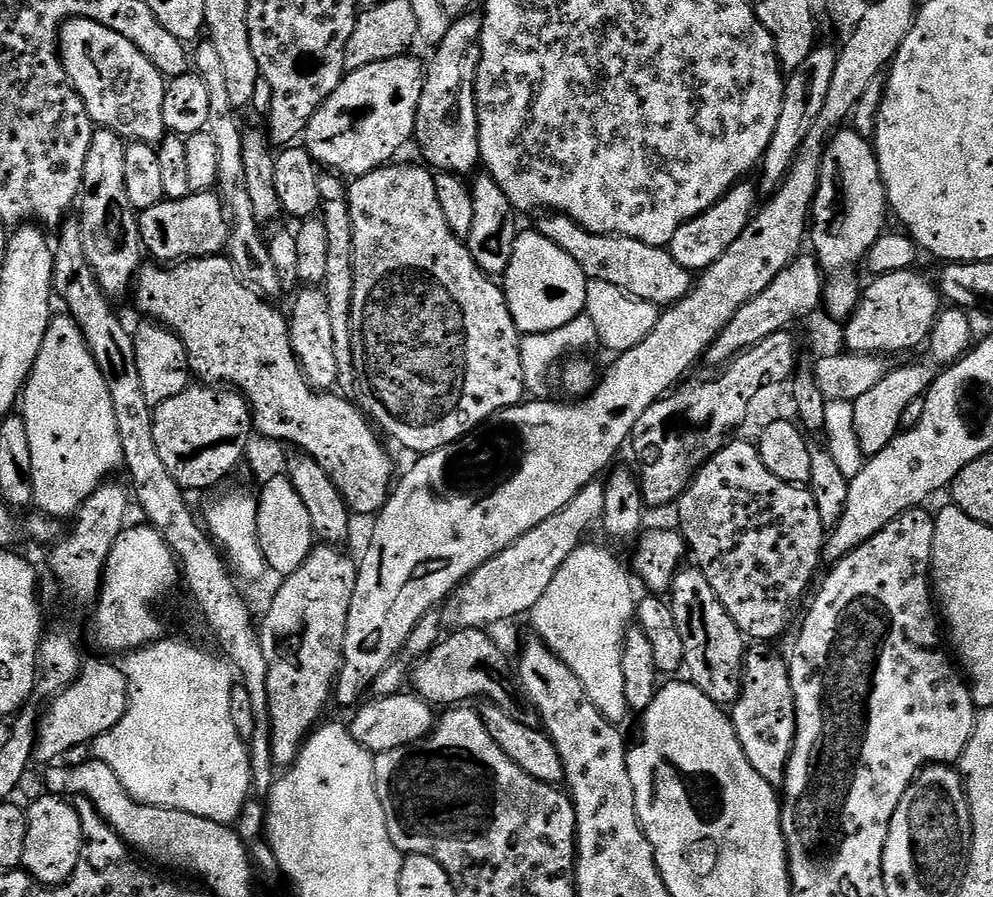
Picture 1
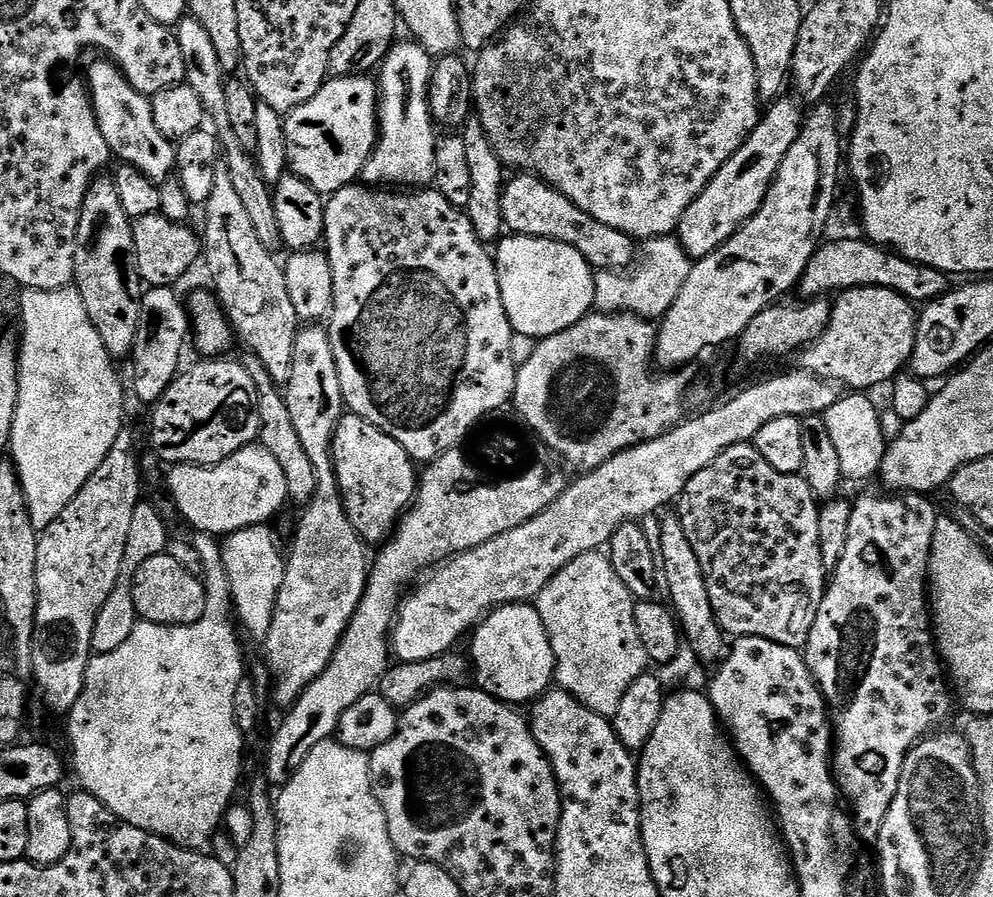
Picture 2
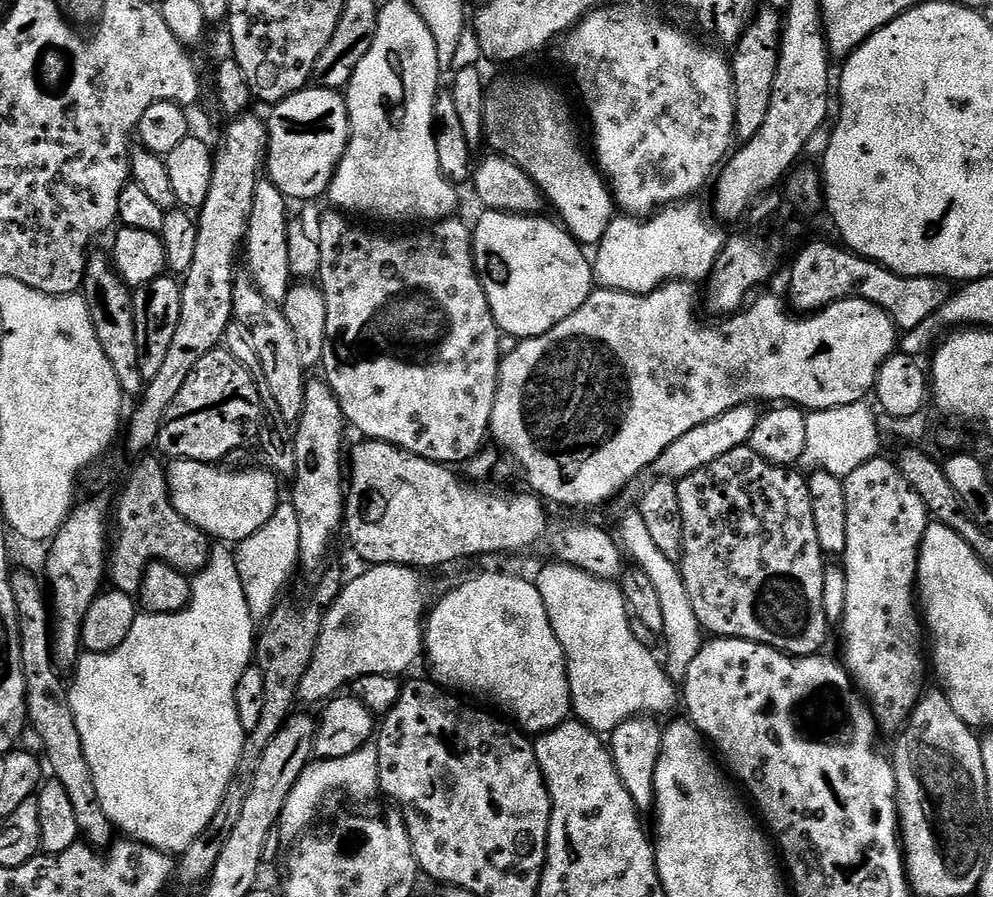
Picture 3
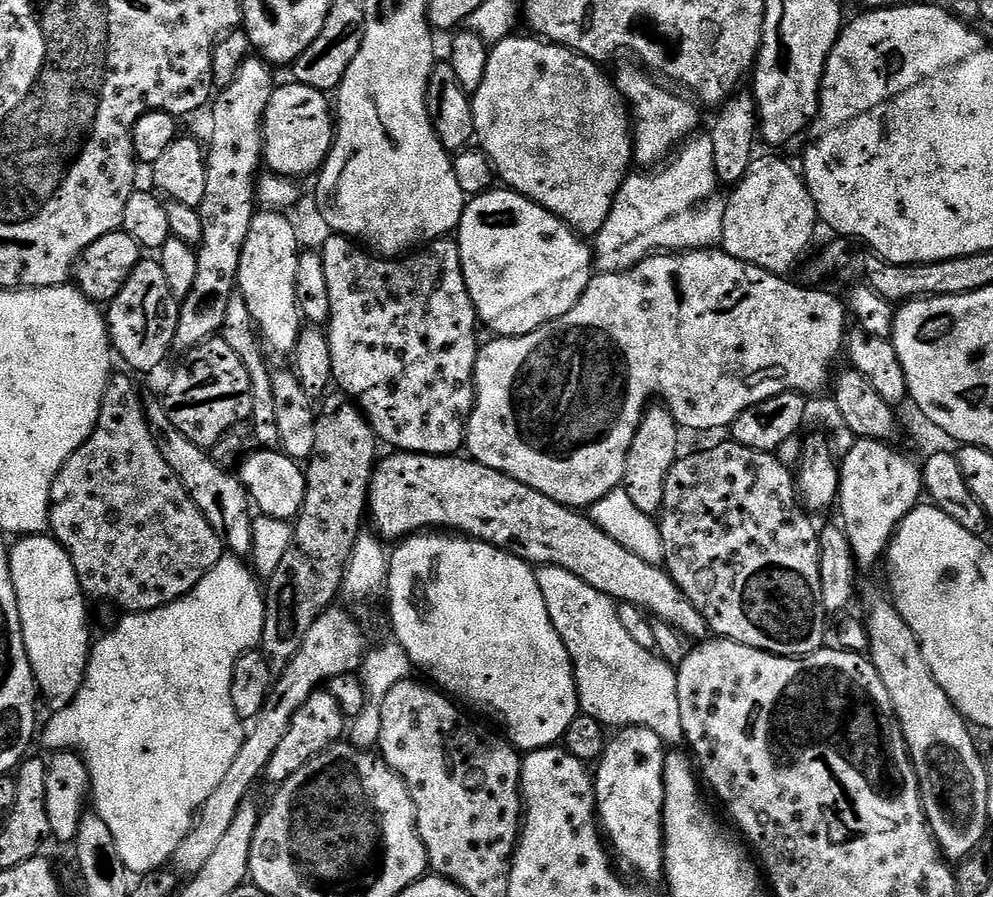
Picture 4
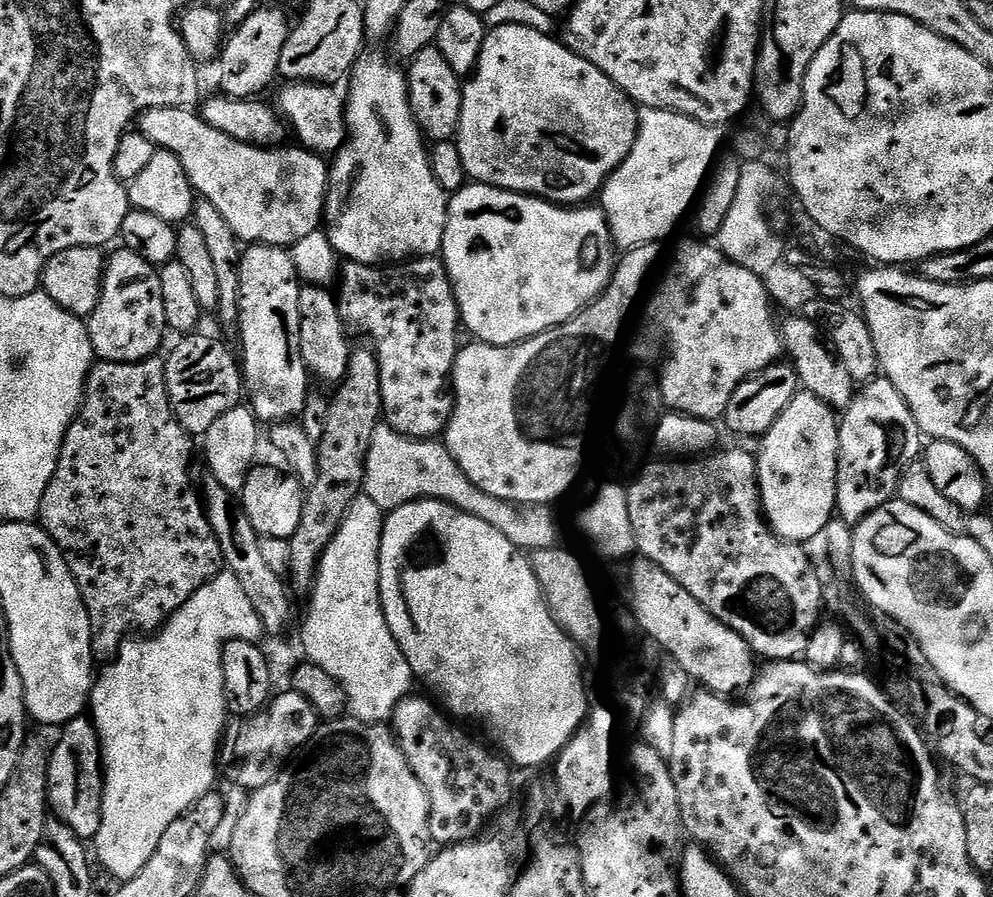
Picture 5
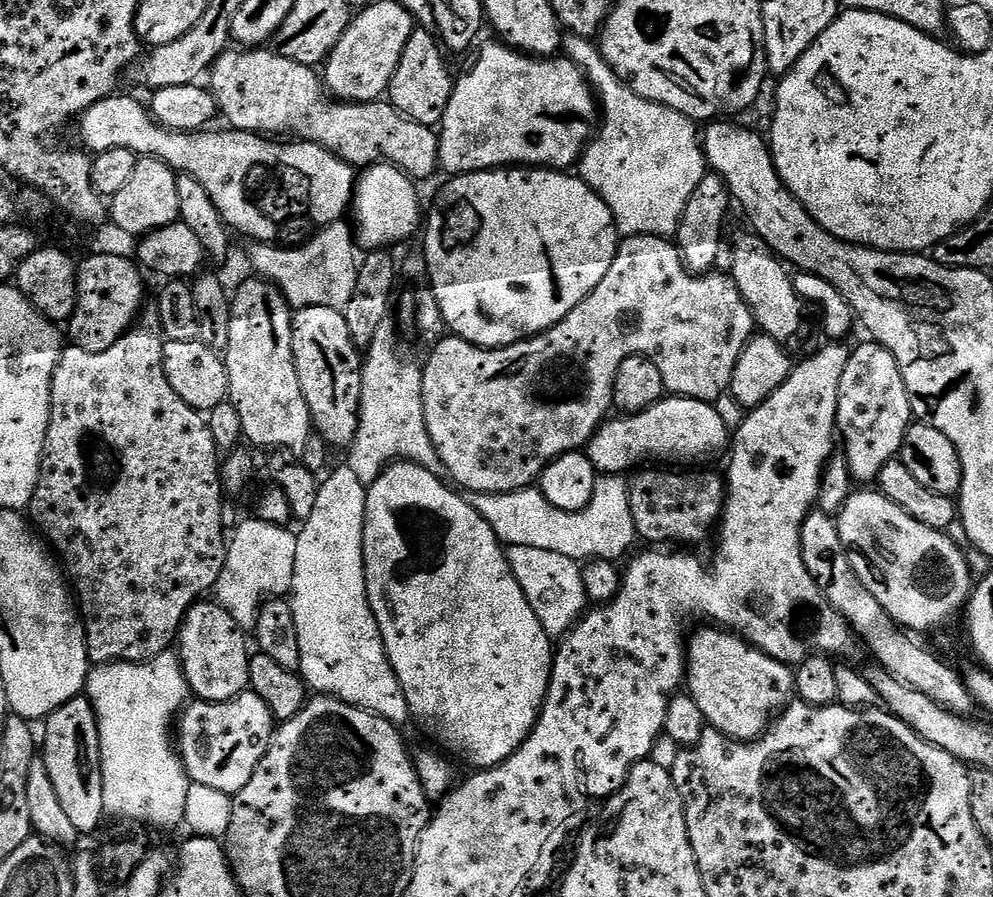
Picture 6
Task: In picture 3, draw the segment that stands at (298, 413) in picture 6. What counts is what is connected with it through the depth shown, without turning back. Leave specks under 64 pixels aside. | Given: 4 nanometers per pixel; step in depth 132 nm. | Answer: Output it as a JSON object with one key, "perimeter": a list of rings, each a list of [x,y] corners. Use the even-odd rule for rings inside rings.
{"perimeter":[[[267,178],[257,179],[254,186],[254,206],[250,210],[248,229],[242,241],[242,256],[248,259],[248,272],[256,289],[273,305],[283,305],[286,294],[294,277],[290,270],[290,252],[288,250],[289,201]]]}

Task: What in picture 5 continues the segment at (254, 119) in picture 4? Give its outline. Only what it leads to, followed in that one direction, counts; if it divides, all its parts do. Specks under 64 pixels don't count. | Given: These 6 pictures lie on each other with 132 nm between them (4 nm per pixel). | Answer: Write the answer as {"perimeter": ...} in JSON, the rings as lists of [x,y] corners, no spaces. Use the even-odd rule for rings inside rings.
{"perimeter":[[[261,6],[256,9],[254,14],[247,16],[241,24],[235,25],[236,32],[225,39],[218,57],[218,65],[220,64],[220,88],[219,91],[223,95],[231,96],[237,100],[246,100],[256,98],[261,95],[263,88],[268,88],[272,84],[272,79],[277,79],[280,70],[280,59],[282,58],[282,46],[286,46],[286,38],[290,31],[290,20],[288,24],[288,16],[280,8],[267,8]]]}

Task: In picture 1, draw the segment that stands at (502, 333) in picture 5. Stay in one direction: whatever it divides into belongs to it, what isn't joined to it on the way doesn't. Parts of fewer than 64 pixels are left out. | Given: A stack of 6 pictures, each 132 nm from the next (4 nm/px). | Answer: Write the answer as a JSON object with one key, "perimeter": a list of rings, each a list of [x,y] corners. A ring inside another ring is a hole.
{"perimeter":[[[529,230],[521,231],[514,242],[514,258],[510,258],[510,266],[506,269],[502,277],[502,287],[504,297],[508,299],[508,309],[516,323],[516,329],[522,334],[538,334],[539,332],[549,332],[558,330],[558,326],[566,326],[576,316],[584,312],[586,306],[586,290],[589,279],[584,271],[550,238],[546,238],[540,232]]]}

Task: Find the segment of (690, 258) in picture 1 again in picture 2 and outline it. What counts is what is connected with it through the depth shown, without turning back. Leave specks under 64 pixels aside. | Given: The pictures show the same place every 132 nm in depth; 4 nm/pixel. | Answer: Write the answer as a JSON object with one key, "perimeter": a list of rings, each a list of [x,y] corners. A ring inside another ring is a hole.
{"perimeter":[[[788,99],[775,101],[769,107],[772,109],[761,115],[759,126],[746,138],[744,145],[724,163],[714,178],[710,178],[706,190],[686,206],[686,214],[682,214],[674,235],[693,261],[714,254],[718,246],[726,243],[744,223],[758,214],[778,174],[778,166],[782,166],[782,158],[786,158],[790,146],[794,146],[794,138],[798,138],[800,125],[804,122],[801,105],[795,99]]]}

